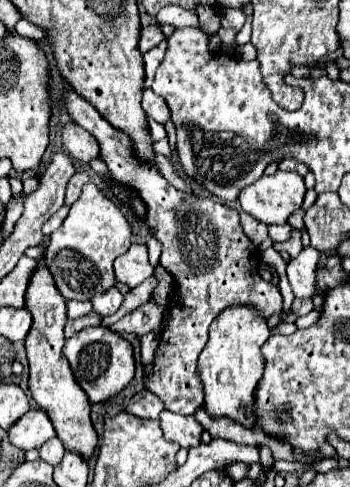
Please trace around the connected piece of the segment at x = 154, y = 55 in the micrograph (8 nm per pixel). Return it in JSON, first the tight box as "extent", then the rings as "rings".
{"extent":[142,38,168,88],"rings":[[[164,38],[158,46],[150,48],[146,54],[142,54],[142,58],[144,58],[144,70],[146,70],[146,76],[144,76],[144,86],[146,86],[146,88],[152,86],[152,80],[154,80],[156,68],[158,68],[160,62],[164,60],[166,48],[168,48],[168,44],[166,44],[166,38]]]}

